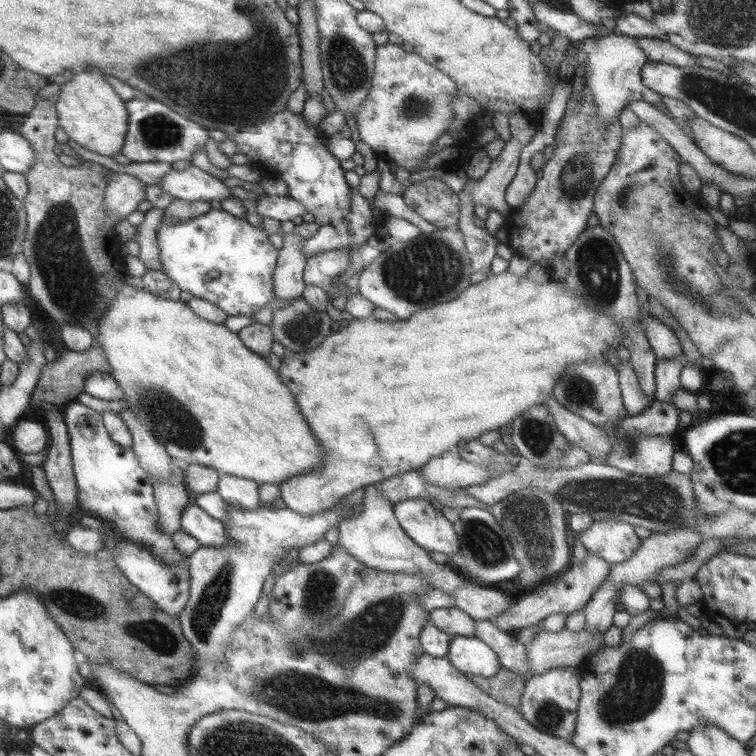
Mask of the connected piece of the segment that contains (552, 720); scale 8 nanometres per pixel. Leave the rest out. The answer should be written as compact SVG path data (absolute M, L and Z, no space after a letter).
M555 667L543 674L526 678L523 682L523 693L519 699L521 716L539 731L551 733L571 742L580 697L580 680L577 678L577 670L578 667Z

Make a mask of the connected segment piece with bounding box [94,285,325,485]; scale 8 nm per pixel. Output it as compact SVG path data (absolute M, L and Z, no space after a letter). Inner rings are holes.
M121 285L121 287L117 287L115 297L109 301L103 317L99 317L99 321L97 321L97 335L95 335L94 342L97 342L101 352L103 352L110 376L119 386L127 410L135 414L134 418L140 421L142 426L146 427L148 432L151 432L151 435L165 447L167 454L183 467L199 464L211 467L221 474L255 481L258 485L265 483L280 485L283 479L315 469L323 461L325 456L323 456L320 444L313 438L311 430L307 430L307 424L303 422L303 416L299 414L289 390L279 380L278 372L270 368L263 357L243 346L239 337L227 330L225 325L199 318L186 303L155 296L145 291L141 285Z

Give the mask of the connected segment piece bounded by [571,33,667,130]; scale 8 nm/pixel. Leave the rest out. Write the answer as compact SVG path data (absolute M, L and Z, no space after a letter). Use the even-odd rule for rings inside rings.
M613 33L597 39L588 38L583 39L582 42L571 43L575 43L577 50L583 50L587 55L583 73L584 84L587 84L589 92L593 94L593 100L597 106L597 118L603 130L618 120L620 110L627 106L627 102L633 102L633 100L649 102L657 108L662 107L663 112L667 112L661 96L641 83L640 70L648 58L637 46L637 37Z

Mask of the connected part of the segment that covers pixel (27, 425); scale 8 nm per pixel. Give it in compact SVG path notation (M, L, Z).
M20 419L9 431L7 442L14 448L18 455L37 454L43 448L48 447L50 439L39 421Z

